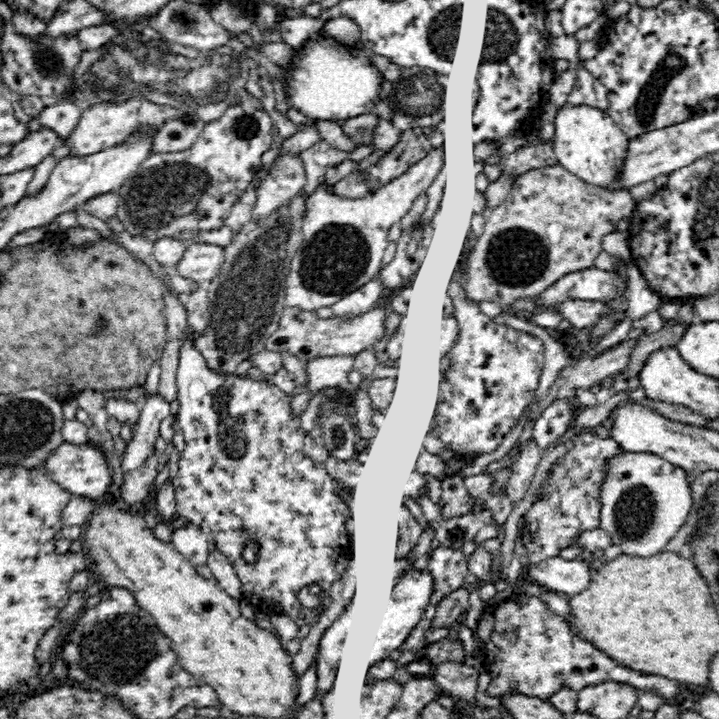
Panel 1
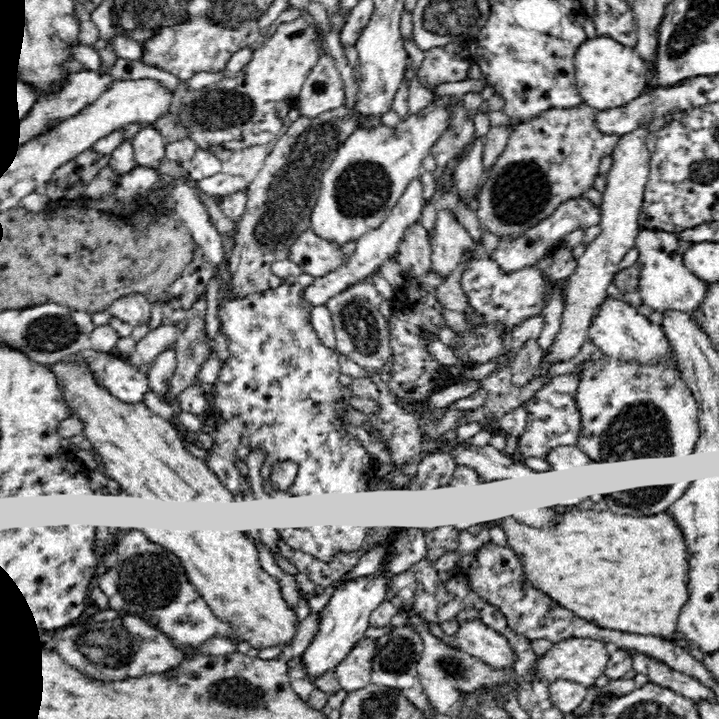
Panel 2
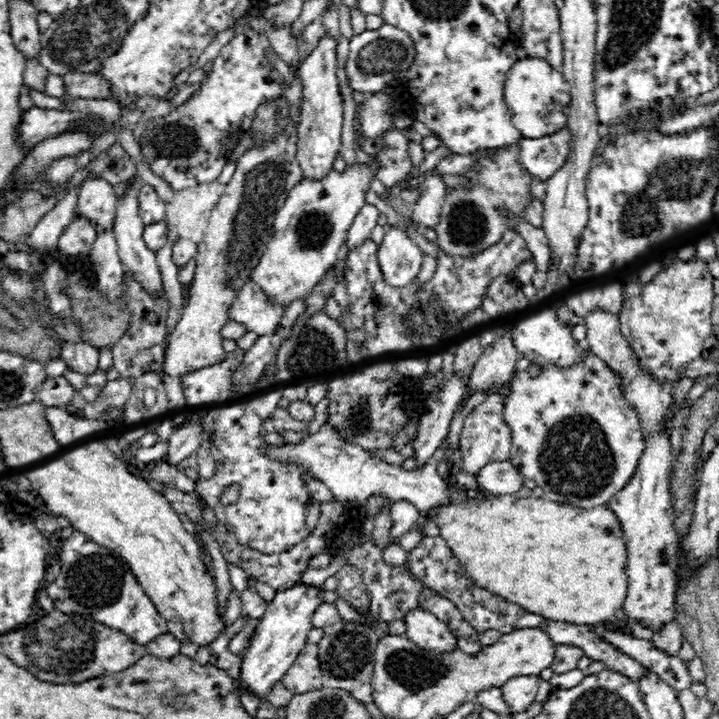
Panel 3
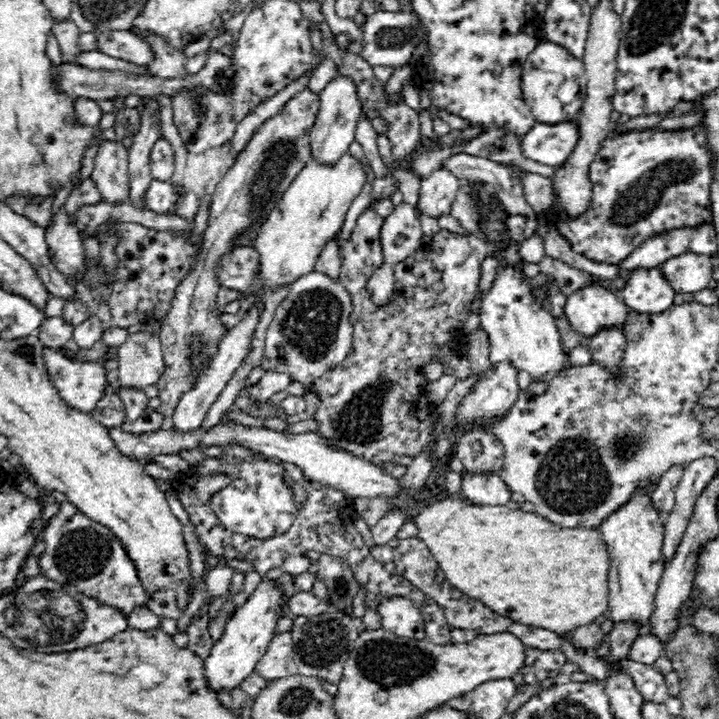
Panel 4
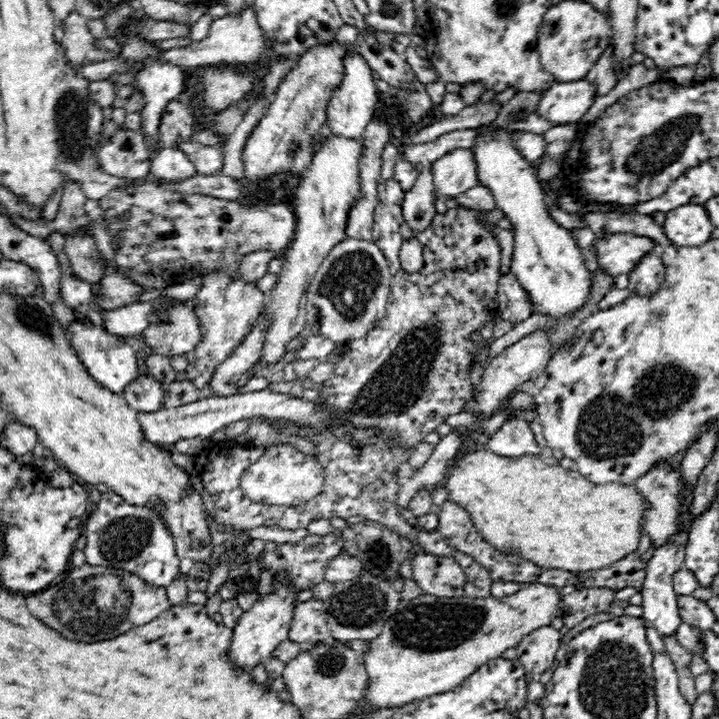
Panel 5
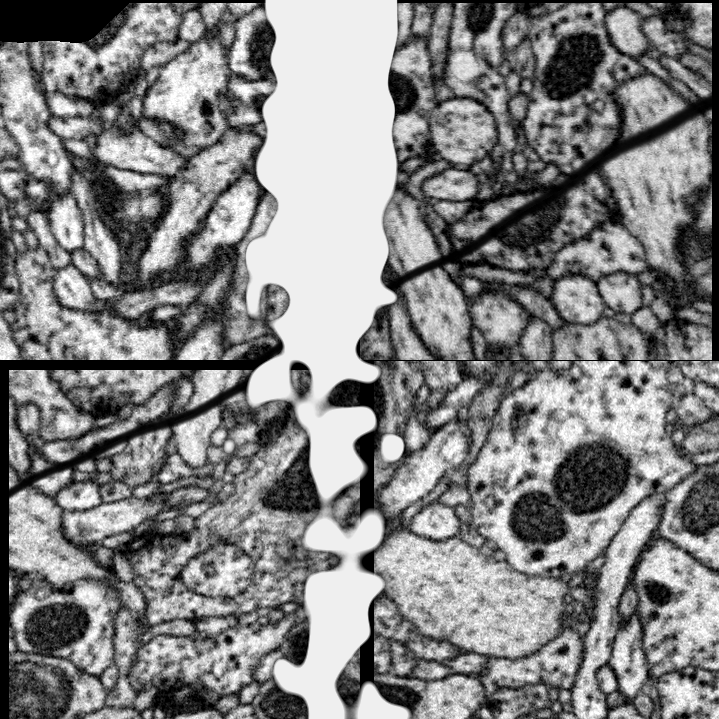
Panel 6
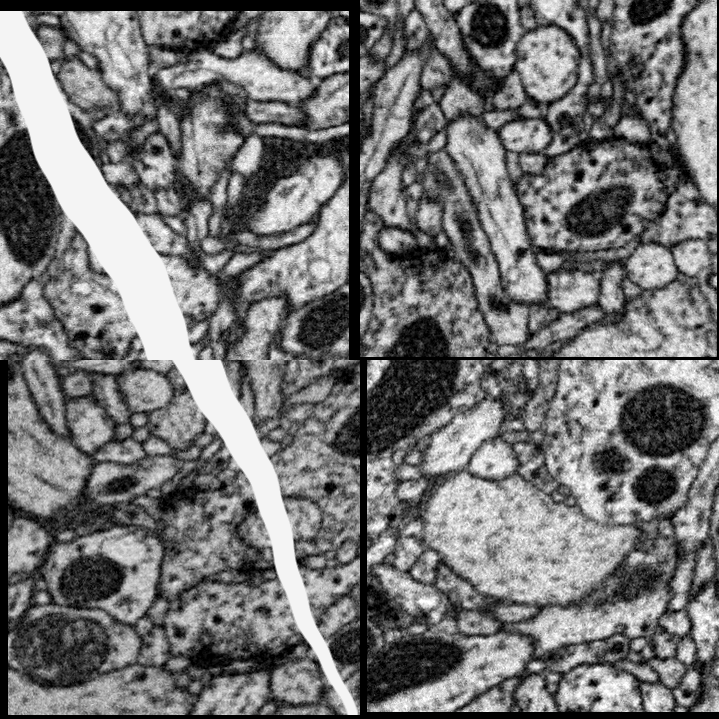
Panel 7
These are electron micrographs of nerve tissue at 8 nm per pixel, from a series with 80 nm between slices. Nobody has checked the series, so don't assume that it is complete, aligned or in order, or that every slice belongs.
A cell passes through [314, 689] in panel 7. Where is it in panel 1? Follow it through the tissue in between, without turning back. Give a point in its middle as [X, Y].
[366, 710]

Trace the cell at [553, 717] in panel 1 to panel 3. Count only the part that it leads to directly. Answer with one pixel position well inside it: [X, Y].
[423, 627]

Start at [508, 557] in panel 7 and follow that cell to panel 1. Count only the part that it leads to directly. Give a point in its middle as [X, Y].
[658, 614]

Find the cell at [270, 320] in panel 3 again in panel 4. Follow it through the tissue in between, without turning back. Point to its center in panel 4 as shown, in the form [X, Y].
[237, 270]

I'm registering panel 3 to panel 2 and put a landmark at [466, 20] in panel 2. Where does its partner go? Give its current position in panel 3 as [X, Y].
[401, 64]

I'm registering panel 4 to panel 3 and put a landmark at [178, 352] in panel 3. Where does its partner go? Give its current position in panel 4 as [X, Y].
[175, 307]

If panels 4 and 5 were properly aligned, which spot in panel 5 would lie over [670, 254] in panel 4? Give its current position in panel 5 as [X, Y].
[706, 191]

